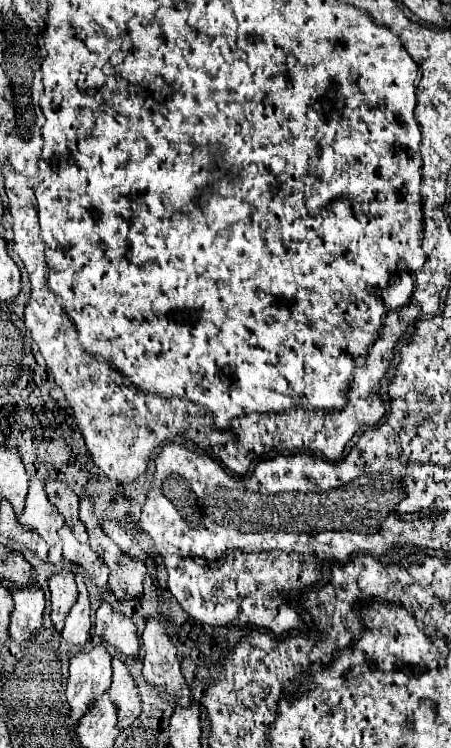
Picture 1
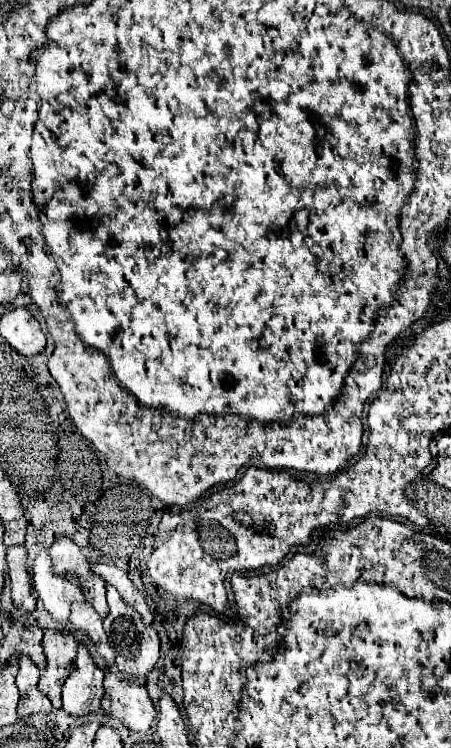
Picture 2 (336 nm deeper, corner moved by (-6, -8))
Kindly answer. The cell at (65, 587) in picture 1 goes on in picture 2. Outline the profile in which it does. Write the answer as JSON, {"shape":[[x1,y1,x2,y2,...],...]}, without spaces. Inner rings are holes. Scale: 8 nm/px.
{"shape":[[44,630,44,654,46,668,40,672,40,688,48,694,54,708,62,706,62,686,70,674,72,660,76,658,78,640,72,632,64,630]]}

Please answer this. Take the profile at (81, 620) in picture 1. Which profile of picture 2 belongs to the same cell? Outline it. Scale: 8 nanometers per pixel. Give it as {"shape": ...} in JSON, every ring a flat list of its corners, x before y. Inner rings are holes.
{"shape":[[80,642,74,668,70,670,70,676,62,688,62,702,66,712,74,716,94,714,100,708,104,694,102,680,104,672,94,664,88,646]]}

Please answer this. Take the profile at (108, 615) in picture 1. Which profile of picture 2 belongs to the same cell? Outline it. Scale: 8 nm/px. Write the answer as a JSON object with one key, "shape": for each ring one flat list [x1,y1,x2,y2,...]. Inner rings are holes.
{"shape":[[108,668,104,670,102,708,134,732,146,732,156,716,148,690,138,682,114,676]]}

